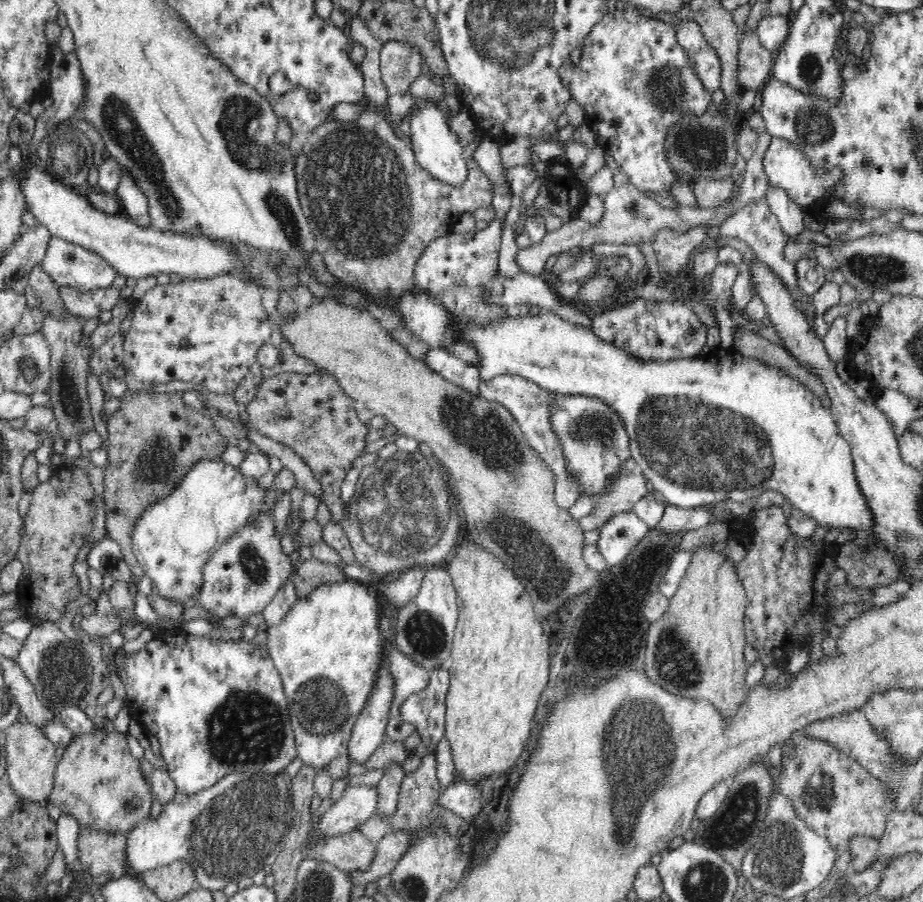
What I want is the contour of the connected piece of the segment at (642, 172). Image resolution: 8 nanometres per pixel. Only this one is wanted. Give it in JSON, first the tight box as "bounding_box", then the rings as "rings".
{"bounding_box":[560,8,712,197],"rings":[[[619,8],[607,12],[586,34],[582,45],[580,63],[573,66],[571,58],[568,58],[561,67],[560,75],[564,77],[572,98],[584,109],[584,124],[596,130],[597,146],[609,153],[628,182],[643,192],[658,192],[662,197],[670,196],[670,186],[685,179],[674,177],[674,169],[670,169],[666,162],[663,154],[666,130],[672,123],[678,122],[679,115],[686,111],[704,114],[712,100],[712,93],[702,88],[690,66],[686,66],[686,54],[682,54],[682,50],[674,46],[674,26],[652,19],[648,13],[639,9],[626,12]]]}

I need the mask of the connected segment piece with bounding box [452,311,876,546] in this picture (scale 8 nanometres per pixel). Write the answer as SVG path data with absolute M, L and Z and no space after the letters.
M542 311L541 314L531 316L530 314L520 317L518 313L512 312L510 315L486 319L482 324L476 324L472 320L466 320L464 330L458 328L462 324L456 318L456 329L458 334L452 336L454 342L465 342L469 348L475 350L477 356L478 376L481 381L488 382L496 376L511 374L524 377L527 381L532 381L539 388L546 389L547 393L557 395L586 395L594 399L602 399L608 407L614 408L618 415L625 420L625 426L630 436L630 454L637 463L637 470L652 482L655 490L658 490L665 500L674 506L683 509L694 508L710 503L720 502L720 500L734 500L744 502L748 498L756 497L765 490L775 490L781 492L785 499L790 501L790 505L800 509L806 516L814 519L818 526L830 526L830 528L850 528L856 534L856 544L860 546L872 546L872 532L875 532L874 514L869 510L865 502L865 495L862 494L861 486L856 479L855 465L851 458L851 447L848 442L839 434L838 426L828 408L824 407L821 398L815 395L806 385L788 376L782 369L774 367L768 363L744 357L734 348L724 348L719 345L713 348L703 357L688 357L686 362L666 362L666 366L638 366L638 362L630 362L626 354L618 354L614 346L606 346L606 342L594 336L591 329L585 326L576 326L568 322L553 312Z

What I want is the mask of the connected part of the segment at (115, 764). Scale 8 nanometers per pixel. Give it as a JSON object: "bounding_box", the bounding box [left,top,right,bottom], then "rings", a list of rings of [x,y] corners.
{"bounding_box":[48,733,153,836],"rings":[[[85,733],[80,738],[73,737],[65,748],[61,760],[56,764],[54,788],[48,799],[60,809],[61,814],[74,817],[82,827],[90,827],[98,832],[106,832],[106,834],[128,836],[140,822],[151,814],[153,795],[144,777],[146,776],[140,768],[140,762],[130,753],[124,733]]]}

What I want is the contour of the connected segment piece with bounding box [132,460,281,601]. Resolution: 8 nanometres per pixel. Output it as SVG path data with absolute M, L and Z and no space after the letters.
M210 460L202 461L192 468L188 476L176 489L173 490L172 493L169 494L169 496L166 496L164 500L158 500L158 502L150 504L150 506L146 508L145 512L141 514L140 518L138 518L136 529L134 530L132 538L132 551L137 556L138 562L143 569L143 574L146 574L146 576L149 576L152 579L153 589L156 589L162 597L166 597L166 599L170 599L172 601L184 601L186 598L190 598L191 596L197 594L199 591L199 584L201 583L203 562L207 556L218 548L218 544L220 544L226 536L234 534L234 532L238 530L238 527L241 527L250 515L253 515L262 509L268 509L268 511L274 510L274 506L276 506L276 494L278 494L281 490L278 490L277 488L270 488L263 492L263 490L259 488L258 480L255 480L250 476L243 476L240 472L238 472L238 470L238 467L232 466L232 464L225 464L223 461L217 463Z

